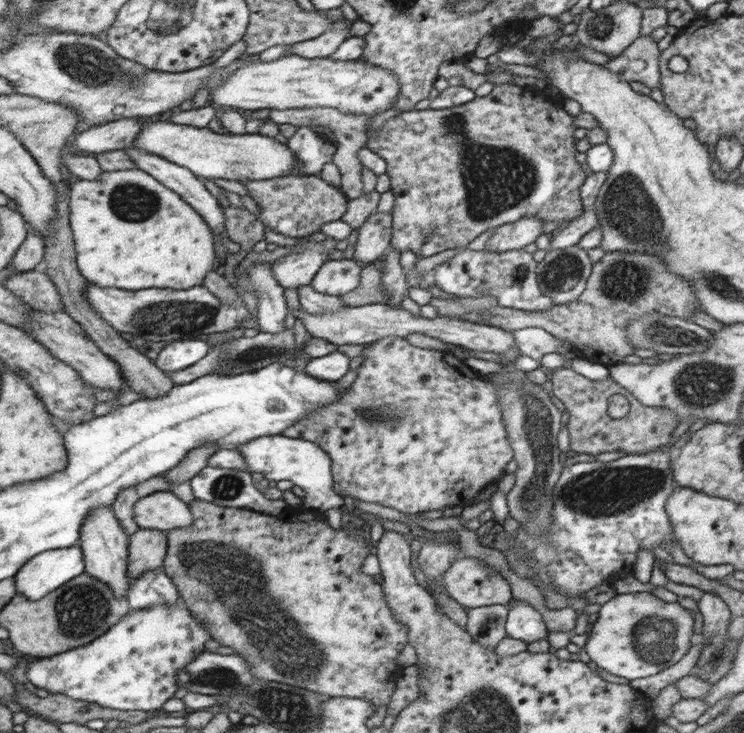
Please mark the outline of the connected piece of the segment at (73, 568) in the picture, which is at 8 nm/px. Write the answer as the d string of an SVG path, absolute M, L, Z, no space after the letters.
M73 546L34 556L14 578L18 594L41 600L85 572L84 550Z

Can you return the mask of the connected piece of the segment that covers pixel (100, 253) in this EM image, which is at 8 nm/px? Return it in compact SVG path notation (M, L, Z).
M125 169L120 171L105 171L97 180L79 179L70 187L70 223L77 244L77 262L83 276L101 286L101 288L125 288L125 290L145 290L145 288L175 288L175 290L190 289L204 284L205 277L213 272L217 262L215 234L212 226L193 208L192 204L184 199L172 188L167 188L160 180L141 169Z

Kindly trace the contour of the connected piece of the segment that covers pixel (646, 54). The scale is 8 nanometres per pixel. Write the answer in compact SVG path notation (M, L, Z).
M639 36L631 48L602 64L625 82L641 82L651 88L660 88L658 62L660 52L650 36Z

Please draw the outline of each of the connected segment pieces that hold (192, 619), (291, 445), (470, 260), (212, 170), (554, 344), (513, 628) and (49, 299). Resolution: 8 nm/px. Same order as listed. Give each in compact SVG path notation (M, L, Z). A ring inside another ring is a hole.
M180 597L175 606L158 604L152 608L132 611L103 636L93 642L55 656L32 659L26 668L30 686L43 688L52 693L63 693L77 700L96 702L115 710L144 710L160 713L161 706L179 690L178 672L185 668L198 654L205 652L205 644L213 639L208 632L209 623L191 612L186 601Z
M285 435L260 436L245 445L237 445L235 450L243 456L247 472L257 472L271 484L288 480L302 489L305 492L302 503L306 509L321 513L331 508L337 509L337 506L341 509L341 504L343 507L343 496L337 495L332 488L331 458L312 441Z
M458 248L457 254L435 266L431 275L434 284L447 294L467 298L490 295L495 296L501 306L513 307L515 310L547 311L553 306L552 300L543 296L539 290L536 262L531 256L522 249L489 255Z
M159 117L148 121L138 134L133 146L165 157L167 160L192 170L200 178L224 178L225 180L265 180L286 174L295 175L298 160L292 150L274 138L259 133L219 134L213 130L185 124L175 124Z
M518 328L517 330L506 330L514 340L519 355L529 356L540 365L543 354L556 352L569 360L574 354L564 340L557 340L542 328Z
M513 599L509 603L504 620L504 631L509 638L527 643L546 638L548 634L541 620L541 615L526 602Z
M11 266L11 273L3 284L17 296L28 302L36 310L43 312L61 312L64 301L57 285L43 272L30 270L18 272Z

